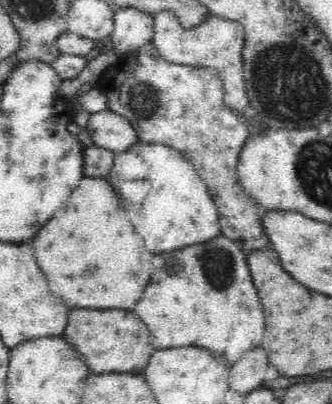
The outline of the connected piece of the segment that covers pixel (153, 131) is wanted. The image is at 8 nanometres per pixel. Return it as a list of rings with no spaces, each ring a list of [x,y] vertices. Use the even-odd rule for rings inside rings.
[[[149,41],[129,56],[123,56],[101,76],[105,76],[107,82],[112,84],[115,82],[119,85],[118,88],[102,90],[107,97],[108,111],[124,116],[136,130],[139,142],[161,143],[177,148],[195,166],[201,180],[209,184],[208,191],[220,216],[222,234],[233,240],[243,252],[269,248],[268,236],[264,233],[261,224],[262,209],[254,202],[253,197],[244,191],[236,175],[239,153],[252,134],[247,132],[247,126],[239,122],[239,118],[223,104],[224,86],[218,71],[214,68],[170,63],[161,56],[153,42]]]

